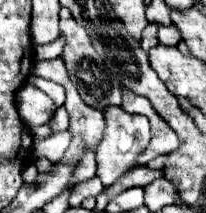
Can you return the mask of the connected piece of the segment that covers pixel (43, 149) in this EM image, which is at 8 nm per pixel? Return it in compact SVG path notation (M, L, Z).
M67 130L65 132L55 132L47 140L33 144L33 152L35 152L35 156L45 156L55 164L55 162L61 160L61 156L69 148L69 144L71 144L71 134Z

